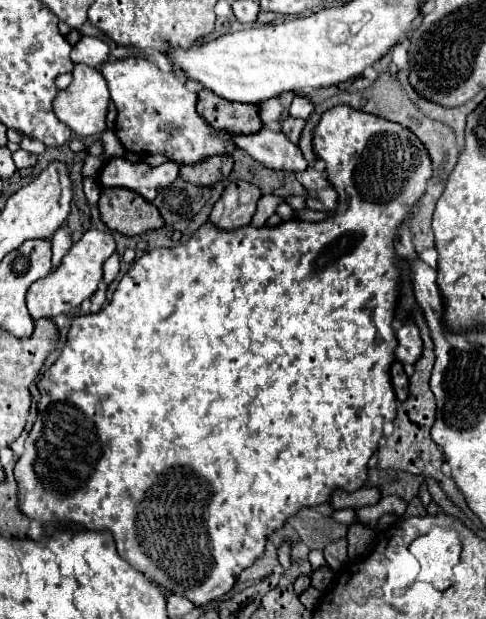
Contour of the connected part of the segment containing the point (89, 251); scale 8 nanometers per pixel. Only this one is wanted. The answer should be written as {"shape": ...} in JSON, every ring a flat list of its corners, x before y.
{"shape":[[89,229,73,247,71,251,63,257,61,265,51,271,47,277,35,281,27,293,27,309,33,319,41,317,57,317,59,313,69,313,71,309,79,307,85,299,89,299,101,279,103,279,103,263,115,253,115,239,109,231,97,231]]}

